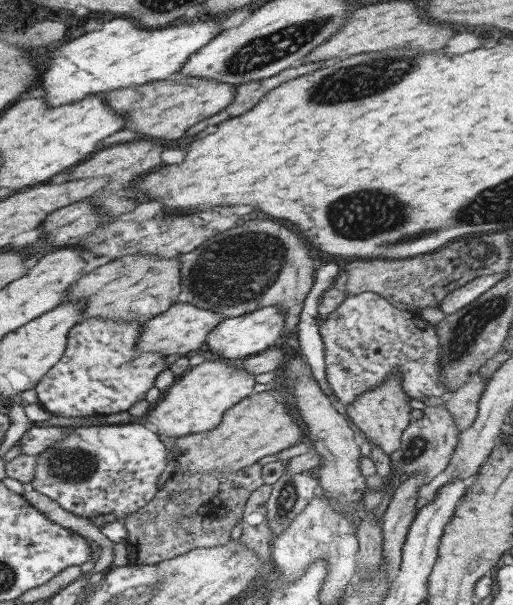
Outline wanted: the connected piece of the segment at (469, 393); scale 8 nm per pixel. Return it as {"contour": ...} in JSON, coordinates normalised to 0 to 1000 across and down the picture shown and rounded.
{"contour":[[[932,617],[918,618],[904,638],[897,638],[885,651],[869,658],[869,676],[893,704],[893,711],[906,711],[930,691],[930,666],[942,651],[945,630]]]}

